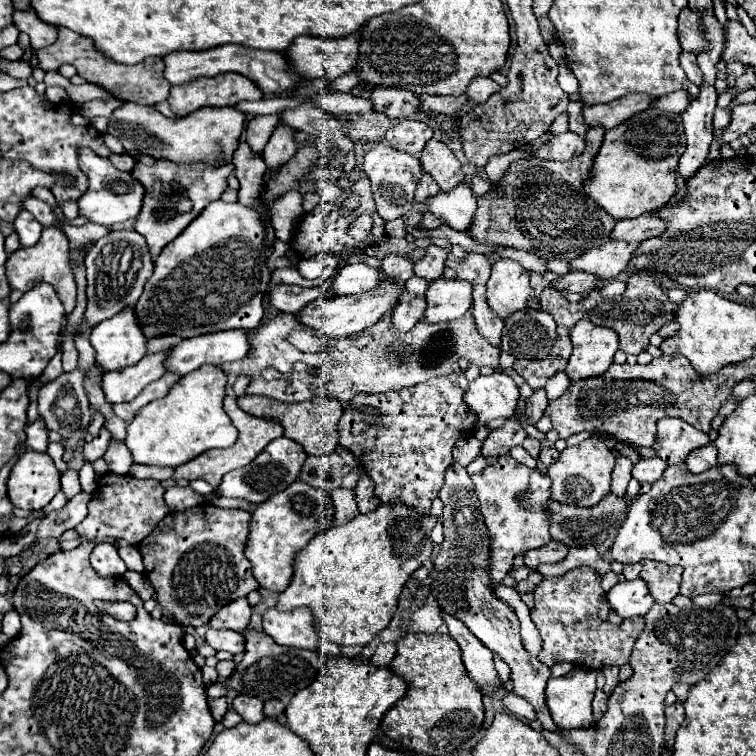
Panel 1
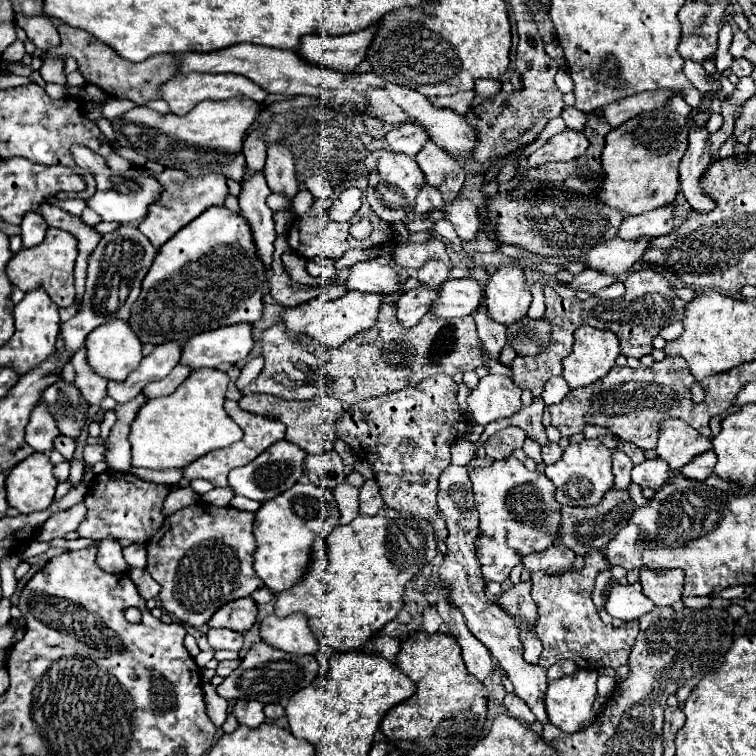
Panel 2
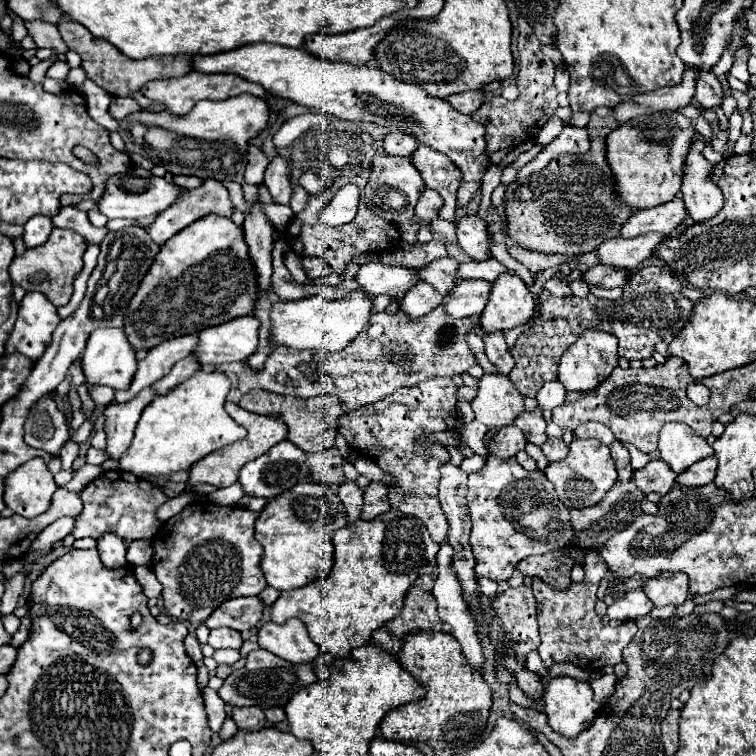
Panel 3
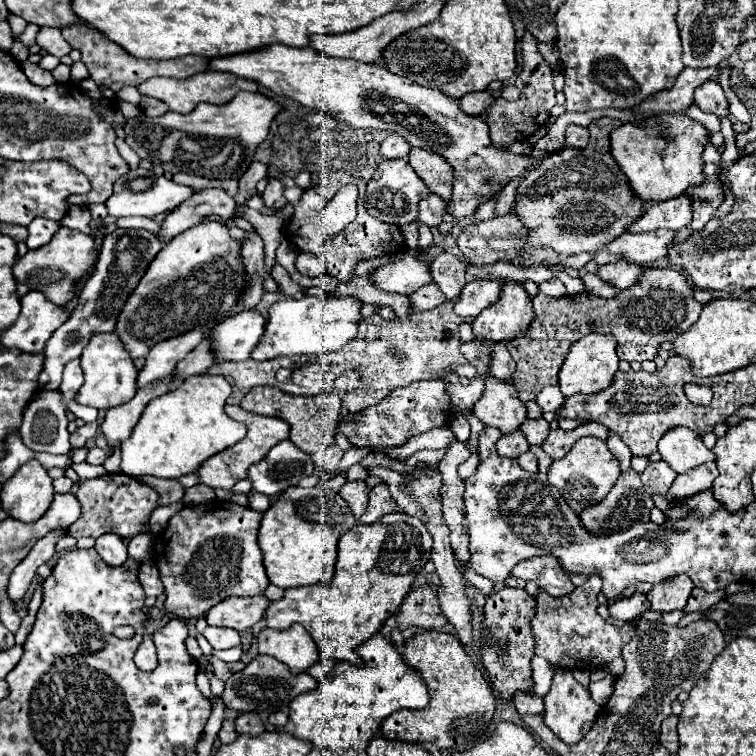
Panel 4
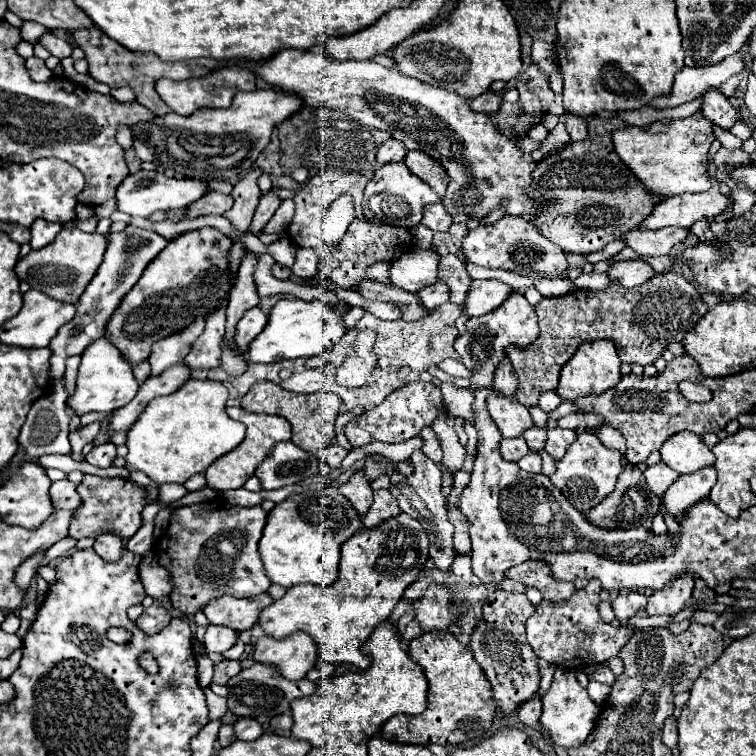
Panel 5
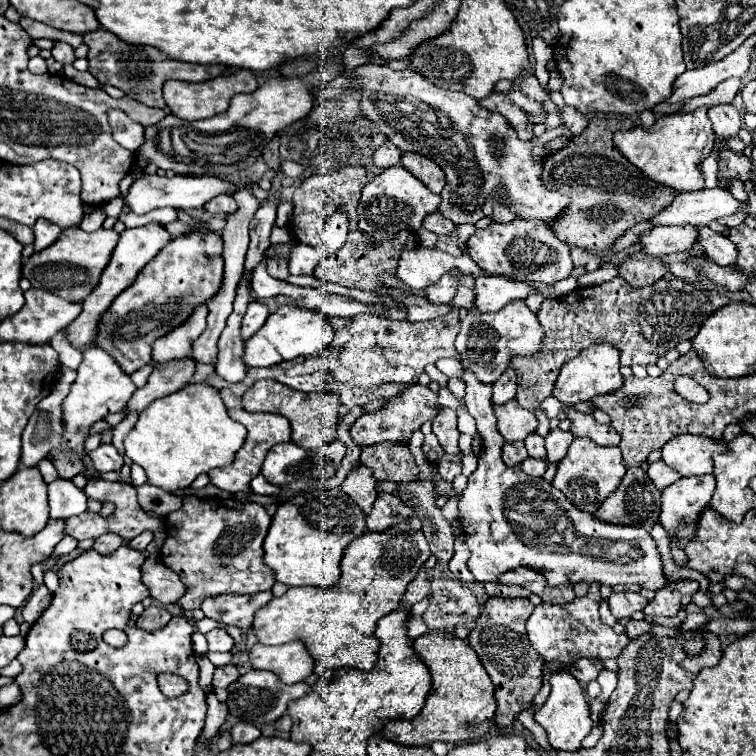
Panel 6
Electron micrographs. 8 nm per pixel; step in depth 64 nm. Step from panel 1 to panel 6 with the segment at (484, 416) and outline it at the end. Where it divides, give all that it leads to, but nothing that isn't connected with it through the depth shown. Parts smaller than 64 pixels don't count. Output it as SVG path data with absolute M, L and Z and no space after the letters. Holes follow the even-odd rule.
M510 400L508 404L492 404L492 408L498 420L498 430L506 442L524 440L538 426L536 416L522 408L516 400Z

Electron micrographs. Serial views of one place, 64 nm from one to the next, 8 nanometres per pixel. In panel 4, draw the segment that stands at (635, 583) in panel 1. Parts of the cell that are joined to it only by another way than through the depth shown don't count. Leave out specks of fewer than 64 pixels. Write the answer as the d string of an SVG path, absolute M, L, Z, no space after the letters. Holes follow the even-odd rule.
M634 592L632 596L614 600L608 608L616 622L634 622L648 610L648 600L644 594Z

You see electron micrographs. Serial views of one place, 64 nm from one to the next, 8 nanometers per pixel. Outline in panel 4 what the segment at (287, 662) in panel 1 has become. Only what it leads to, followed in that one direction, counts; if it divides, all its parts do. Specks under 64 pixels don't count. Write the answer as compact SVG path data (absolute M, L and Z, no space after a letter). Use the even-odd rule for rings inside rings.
M256 656L244 670L234 672L226 680L226 688L222 692L222 702L226 708L238 710L238 712L260 712L270 714L276 710L288 710L288 704L292 698L296 698L300 692L308 692L316 686L316 680L310 672L294 674L288 672L286 664L280 664L278 660L272 660L272 656Z

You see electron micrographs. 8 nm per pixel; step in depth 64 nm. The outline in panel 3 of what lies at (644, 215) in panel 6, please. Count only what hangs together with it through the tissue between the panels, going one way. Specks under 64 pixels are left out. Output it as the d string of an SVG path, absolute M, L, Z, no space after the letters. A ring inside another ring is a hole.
M592 114L586 126L592 142L588 152L552 160L544 170L506 186L504 232L514 244L534 252L574 256L592 252L598 244L620 232L632 210L614 198L612 170L606 164L606 136L616 126L612 116L600 118Z

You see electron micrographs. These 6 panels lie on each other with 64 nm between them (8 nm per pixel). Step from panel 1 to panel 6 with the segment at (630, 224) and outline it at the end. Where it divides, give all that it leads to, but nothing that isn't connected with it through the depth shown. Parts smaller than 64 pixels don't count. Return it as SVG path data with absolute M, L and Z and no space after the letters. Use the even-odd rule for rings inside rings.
M706 188L700 192L682 192L678 194L668 208L664 208L650 222L654 226L668 224L710 224L716 218L730 216L740 210L740 202L732 198L730 192L722 188Z

